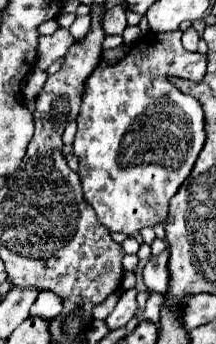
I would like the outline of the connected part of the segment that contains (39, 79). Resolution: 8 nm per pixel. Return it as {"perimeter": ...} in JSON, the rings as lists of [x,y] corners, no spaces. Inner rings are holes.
{"perimeter":[[[36,68],[27,78],[25,85],[23,86],[22,93],[24,101],[33,101],[35,97],[39,95],[41,89],[47,80],[47,73]]]}

